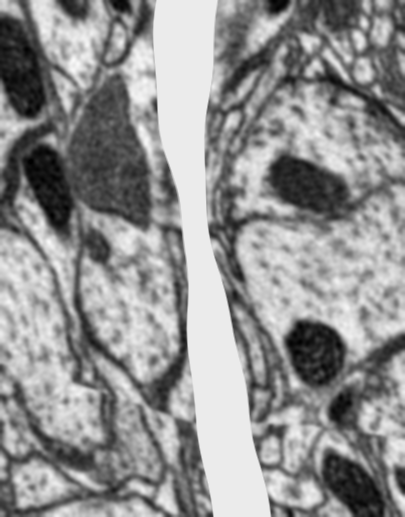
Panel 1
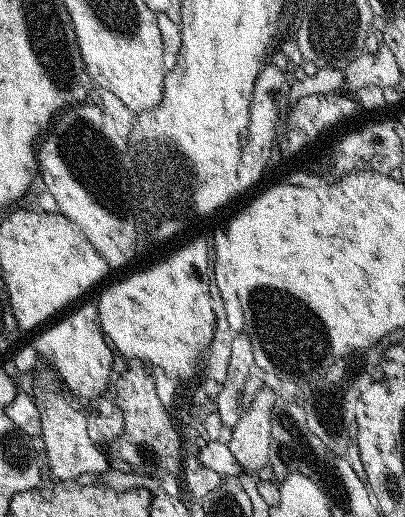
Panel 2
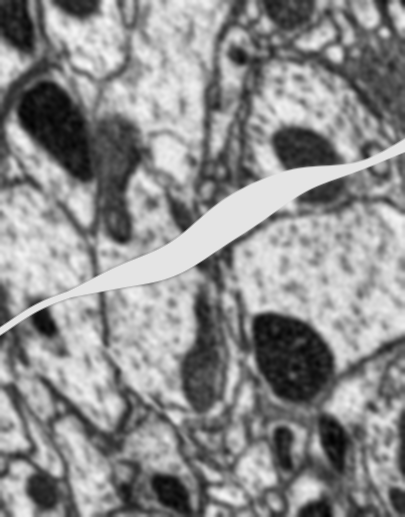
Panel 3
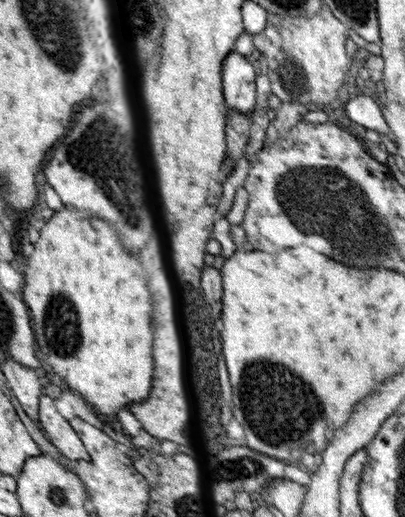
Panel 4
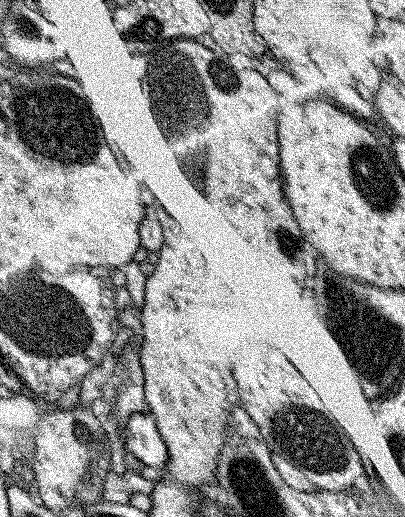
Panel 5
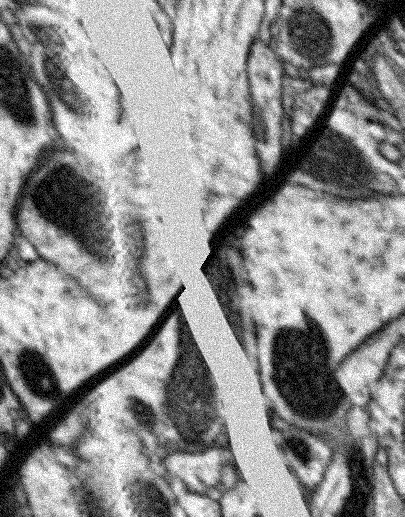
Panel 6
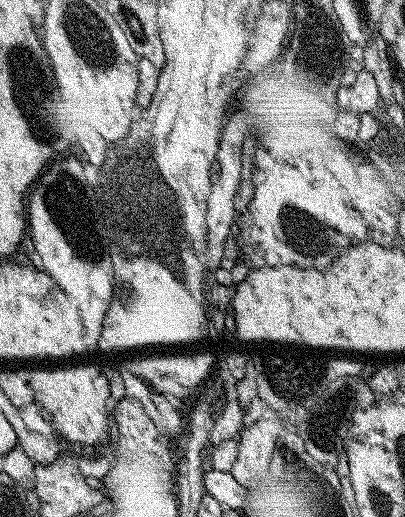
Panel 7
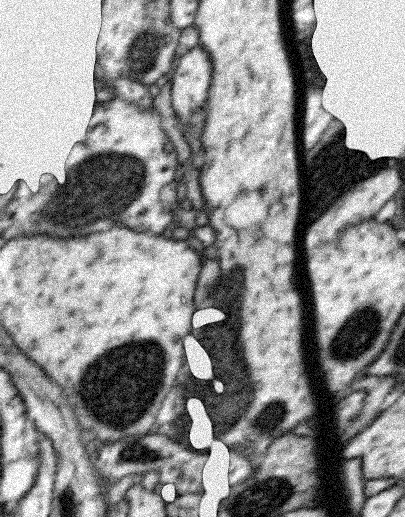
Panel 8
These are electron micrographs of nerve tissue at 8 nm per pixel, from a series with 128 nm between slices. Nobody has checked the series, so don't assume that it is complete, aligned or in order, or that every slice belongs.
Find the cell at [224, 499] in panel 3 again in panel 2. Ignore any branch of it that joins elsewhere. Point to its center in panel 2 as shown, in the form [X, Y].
[216, 457]

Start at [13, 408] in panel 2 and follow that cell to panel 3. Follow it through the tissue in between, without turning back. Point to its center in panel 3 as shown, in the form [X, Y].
[47, 457]

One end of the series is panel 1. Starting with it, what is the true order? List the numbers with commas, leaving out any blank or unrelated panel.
1, 7, 2, 3, 6, 8, 4, 5

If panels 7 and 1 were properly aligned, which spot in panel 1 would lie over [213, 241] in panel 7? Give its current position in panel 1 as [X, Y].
[215, 199]

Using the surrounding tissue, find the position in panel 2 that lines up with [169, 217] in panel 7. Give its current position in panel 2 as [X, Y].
[186, 179]

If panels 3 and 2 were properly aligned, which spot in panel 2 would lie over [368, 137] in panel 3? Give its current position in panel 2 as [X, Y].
[383, 134]

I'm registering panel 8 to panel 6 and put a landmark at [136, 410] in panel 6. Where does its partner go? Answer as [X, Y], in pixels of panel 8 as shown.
[285, 406]

